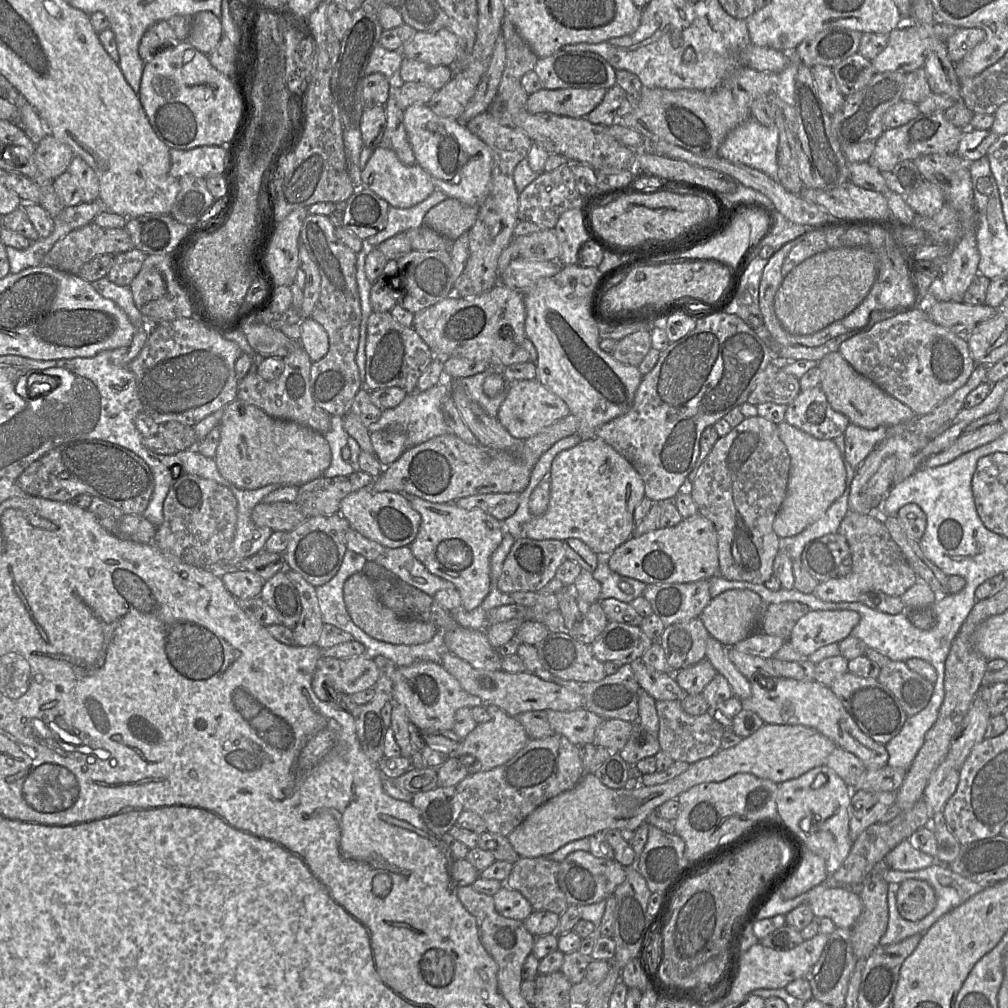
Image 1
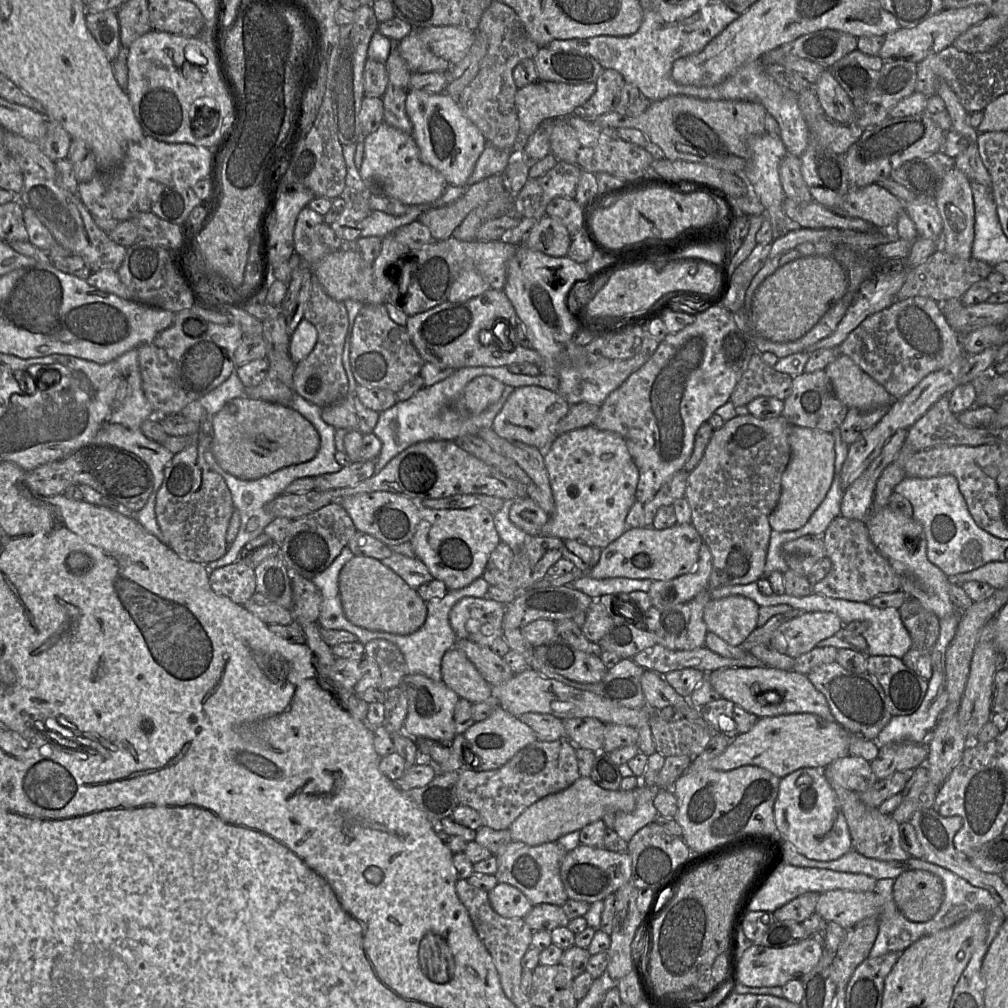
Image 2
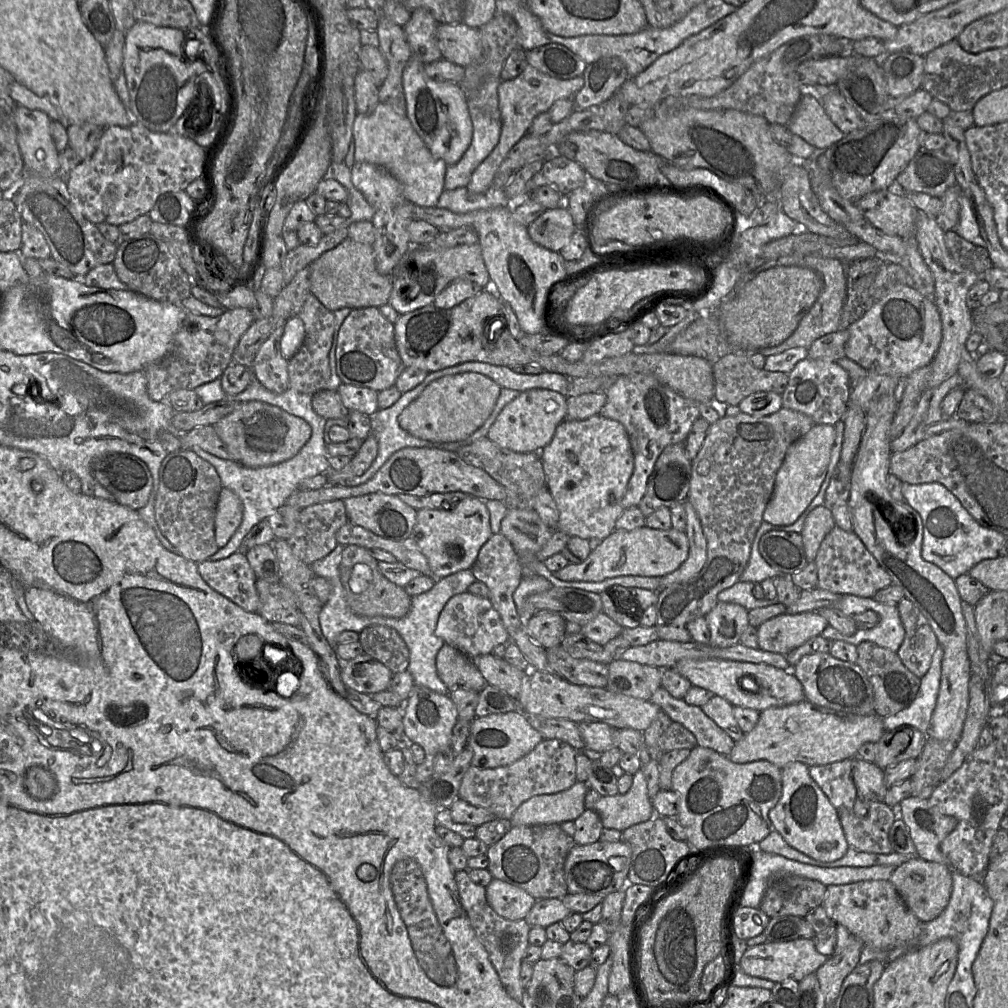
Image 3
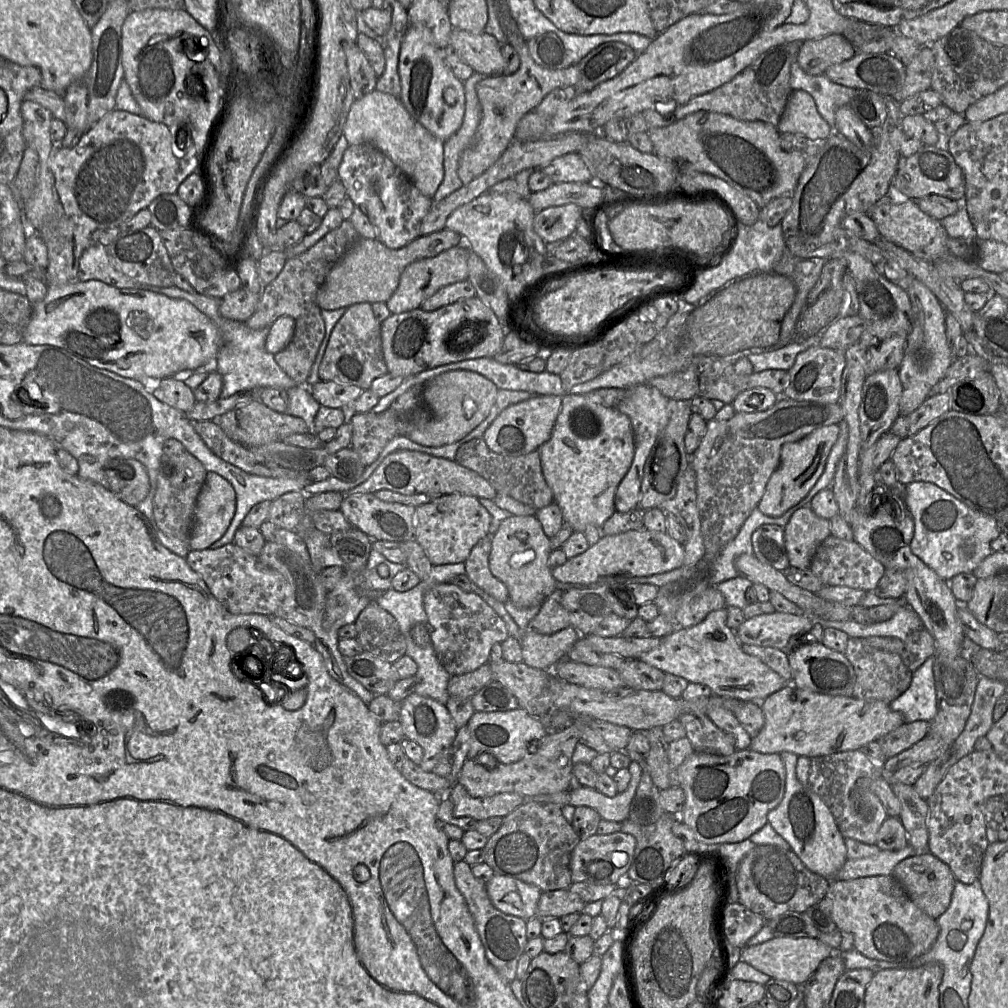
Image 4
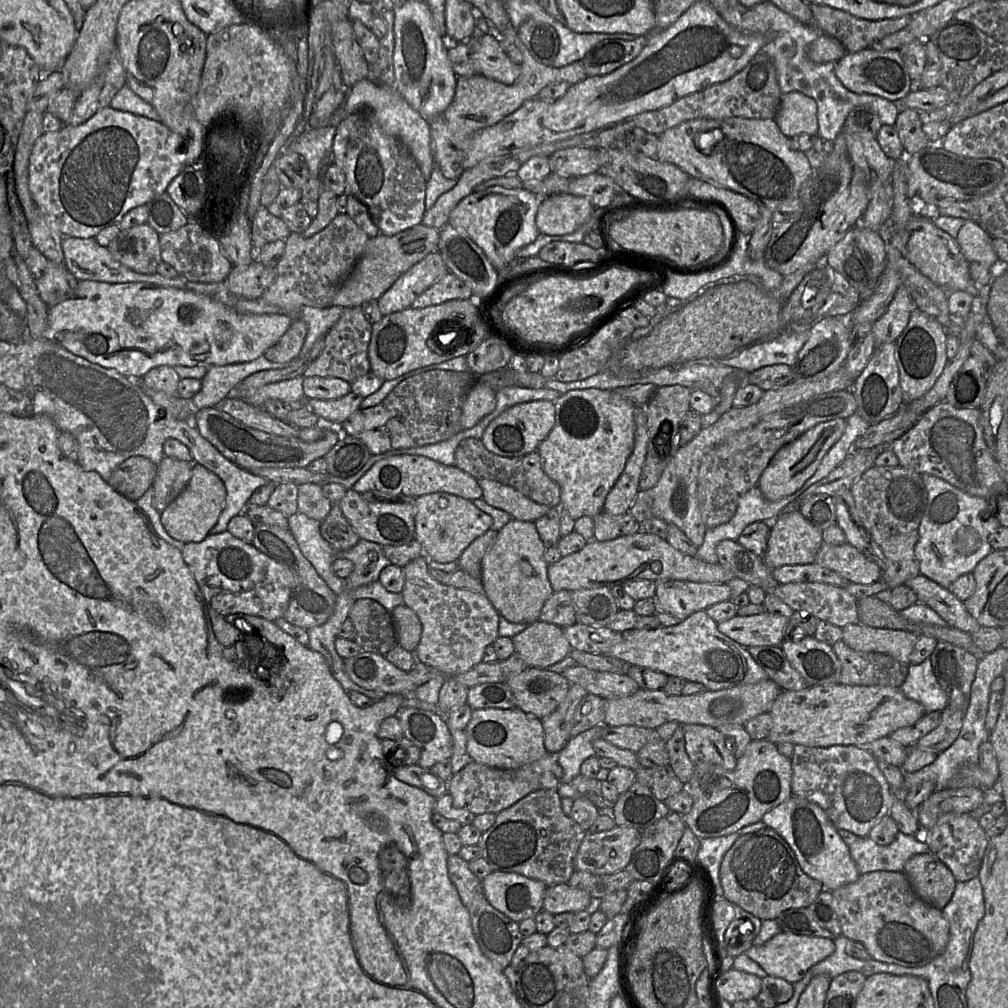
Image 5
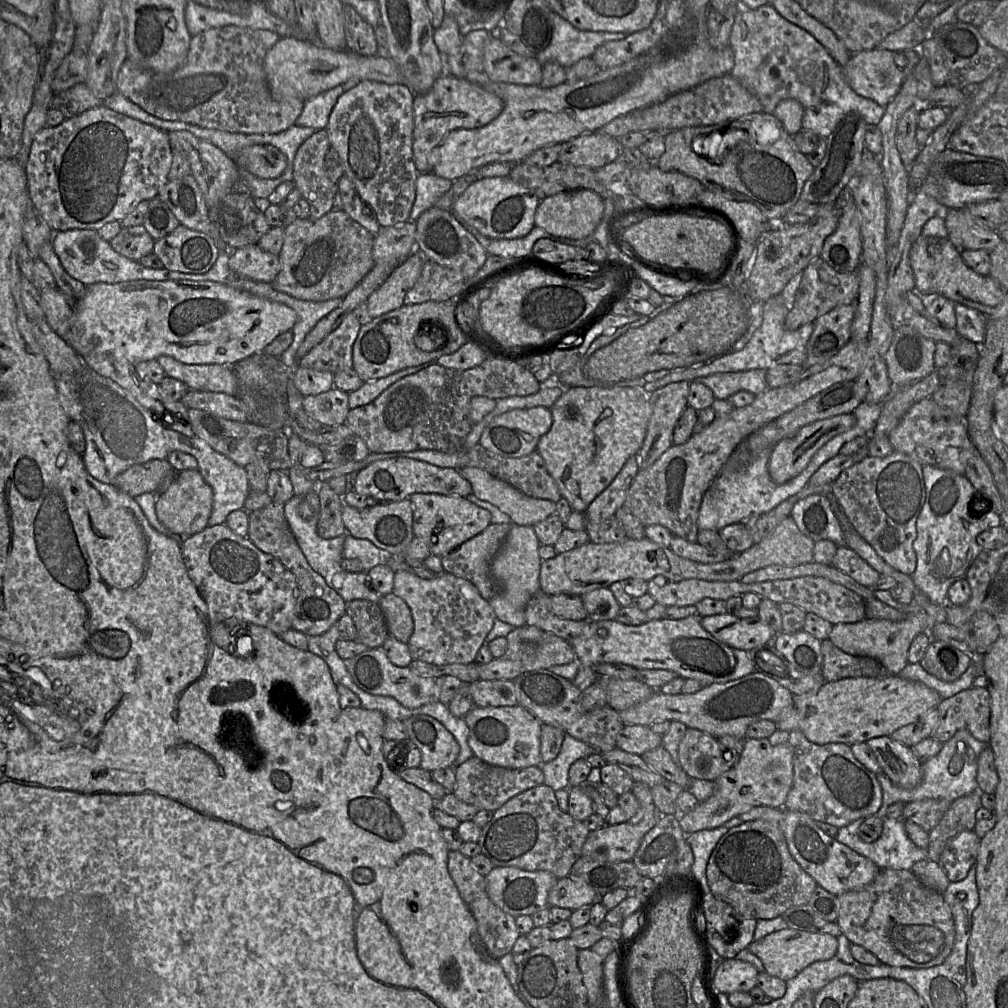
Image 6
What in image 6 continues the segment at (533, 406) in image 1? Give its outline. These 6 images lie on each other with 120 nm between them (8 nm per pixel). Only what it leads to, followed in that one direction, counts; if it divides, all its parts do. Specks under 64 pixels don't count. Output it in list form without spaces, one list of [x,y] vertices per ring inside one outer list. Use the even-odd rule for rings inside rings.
[[[535,406],[512,409],[495,417],[483,430],[478,443],[485,449],[504,457],[527,456],[536,450],[539,439],[550,430],[551,425],[550,408]]]

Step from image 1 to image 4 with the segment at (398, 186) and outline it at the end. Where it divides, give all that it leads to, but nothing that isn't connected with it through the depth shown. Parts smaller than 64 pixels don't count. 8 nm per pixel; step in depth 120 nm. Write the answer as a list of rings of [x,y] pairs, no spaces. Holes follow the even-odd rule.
[[[377,89],[361,99],[355,99],[343,126],[343,135],[350,145],[371,143],[381,150],[409,178],[415,187],[432,199],[444,177],[443,141],[437,138],[406,110],[400,98]]]

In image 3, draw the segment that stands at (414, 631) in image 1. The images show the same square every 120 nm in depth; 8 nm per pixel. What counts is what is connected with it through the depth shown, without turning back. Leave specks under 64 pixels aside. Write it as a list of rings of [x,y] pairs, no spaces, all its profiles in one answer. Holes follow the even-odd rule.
[[[353,544],[346,545],[342,551],[339,572],[347,605],[354,614],[402,618],[409,612],[412,597],[406,593],[404,587],[392,583],[381,573],[378,560],[369,549]]]

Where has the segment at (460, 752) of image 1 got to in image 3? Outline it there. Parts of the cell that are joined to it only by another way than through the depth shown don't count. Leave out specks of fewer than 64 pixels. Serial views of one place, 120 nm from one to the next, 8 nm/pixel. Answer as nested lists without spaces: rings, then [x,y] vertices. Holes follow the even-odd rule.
[[[447,644],[437,653],[436,670],[449,691],[466,689],[480,692],[488,685],[472,659]],[[519,709],[476,717],[470,724],[469,745],[472,749],[471,765],[479,768],[498,768],[519,760],[543,740]]]

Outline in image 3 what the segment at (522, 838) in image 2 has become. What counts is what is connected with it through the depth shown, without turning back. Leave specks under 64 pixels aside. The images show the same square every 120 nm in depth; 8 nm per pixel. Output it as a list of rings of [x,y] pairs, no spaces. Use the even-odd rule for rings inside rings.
[[[576,781],[564,791],[533,796],[516,809],[510,819],[511,825],[534,826],[574,821],[586,809],[588,790],[586,782]]]

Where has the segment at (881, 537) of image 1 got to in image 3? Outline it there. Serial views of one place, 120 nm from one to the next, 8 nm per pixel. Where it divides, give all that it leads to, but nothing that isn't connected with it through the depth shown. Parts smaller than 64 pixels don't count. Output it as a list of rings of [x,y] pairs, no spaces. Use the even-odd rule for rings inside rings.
[[[838,526],[822,540],[814,559],[817,567],[817,588],[836,594],[873,597],[877,591],[888,587],[892,580],[854,531],[844,531]]]

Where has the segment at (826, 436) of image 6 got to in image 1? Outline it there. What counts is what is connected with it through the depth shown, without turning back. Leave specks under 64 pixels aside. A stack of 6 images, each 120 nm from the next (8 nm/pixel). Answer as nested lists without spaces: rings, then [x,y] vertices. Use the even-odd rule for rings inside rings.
[[[778,424],[781,441],[790,456],[786,497],[773,522],[779,538],[792,537],[819,519],[846,488],[846,471],[842,456],[833,440],[821,440],[789,424]]]

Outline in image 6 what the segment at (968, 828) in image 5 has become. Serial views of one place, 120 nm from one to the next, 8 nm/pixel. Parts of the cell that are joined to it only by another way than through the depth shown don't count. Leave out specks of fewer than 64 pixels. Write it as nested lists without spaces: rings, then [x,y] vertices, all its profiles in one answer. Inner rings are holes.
[[[973,830],[963,831],[953,837],[945,846],[941,856],[940,863],[945,870],[948,879],[951,882],[957,882],[963,880],[970,868],[976,862],[976,858],[979,851],[980,839]]]

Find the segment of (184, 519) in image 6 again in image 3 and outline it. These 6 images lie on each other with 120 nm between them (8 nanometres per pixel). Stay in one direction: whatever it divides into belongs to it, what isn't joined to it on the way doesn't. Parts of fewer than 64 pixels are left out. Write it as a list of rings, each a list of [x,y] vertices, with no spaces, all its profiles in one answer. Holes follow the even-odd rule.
[[[221,489],[215,512],[215,541],[224,547],[242,522],[243,503],[232,490]]]

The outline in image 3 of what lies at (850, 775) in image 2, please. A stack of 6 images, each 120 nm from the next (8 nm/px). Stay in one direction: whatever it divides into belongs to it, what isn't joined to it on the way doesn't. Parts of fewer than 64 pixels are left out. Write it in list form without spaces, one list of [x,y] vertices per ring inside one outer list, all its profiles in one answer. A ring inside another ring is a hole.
[[[855,757],[852,766],[852,778],[858,795],[865,801],[884,802],[888,788],[884,784],[884,770],[874,762],[866,762]]]

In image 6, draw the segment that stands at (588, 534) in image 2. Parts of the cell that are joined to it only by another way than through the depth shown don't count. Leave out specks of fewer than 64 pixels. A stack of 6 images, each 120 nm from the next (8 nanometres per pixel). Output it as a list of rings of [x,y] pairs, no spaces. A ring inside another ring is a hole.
[[[570,387],[552,405],[552,425],[539,439],[536,451],[558,485],[560,494],[575,512],[584,513],[590,503],[614,480],[626,461],[644,441],[651,416],[649,394],[643,387]]]

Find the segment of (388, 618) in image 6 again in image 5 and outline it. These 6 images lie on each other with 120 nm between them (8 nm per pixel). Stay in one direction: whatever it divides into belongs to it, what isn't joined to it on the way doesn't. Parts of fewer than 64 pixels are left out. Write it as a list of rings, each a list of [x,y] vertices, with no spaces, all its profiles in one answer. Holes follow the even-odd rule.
[[[404,604],[395,607],[391,616],[398,645],[409,652],[414,652],[422,634],[422,624],[418,615]]]

